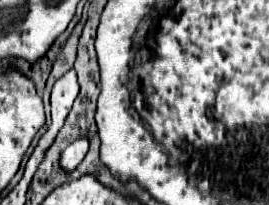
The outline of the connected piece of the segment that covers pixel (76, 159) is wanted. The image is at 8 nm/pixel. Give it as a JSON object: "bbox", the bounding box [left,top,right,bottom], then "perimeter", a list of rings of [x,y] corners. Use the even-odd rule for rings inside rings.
{"bbox":[59,138,89,172],"perimeter":[[[81,138],[81,140],[71,142],[67,146],[67,150],[61,152],[61,158],[59,158],[59,166],[63,168],[63,172],[73,172],[81,164],[81,160],[85,158],[87,150],[89,150],[87,138]]]}

